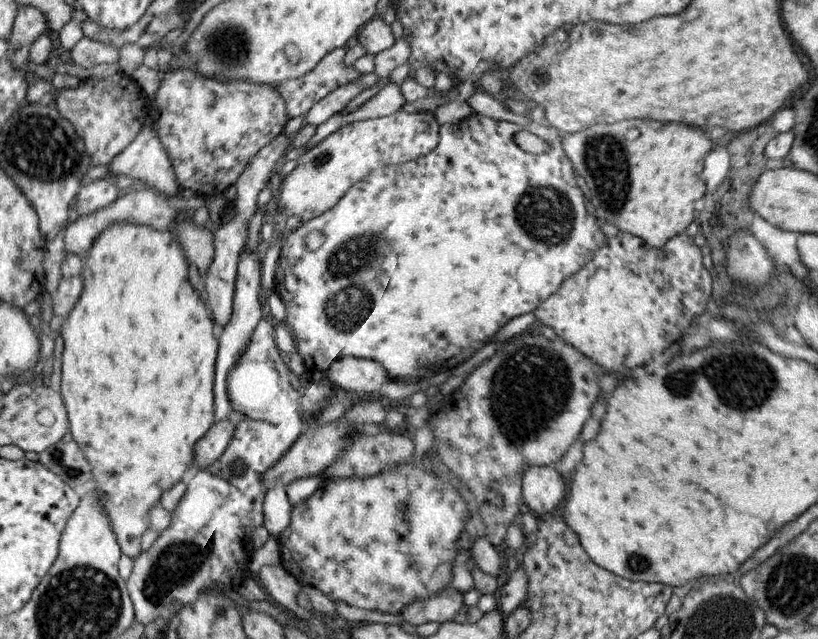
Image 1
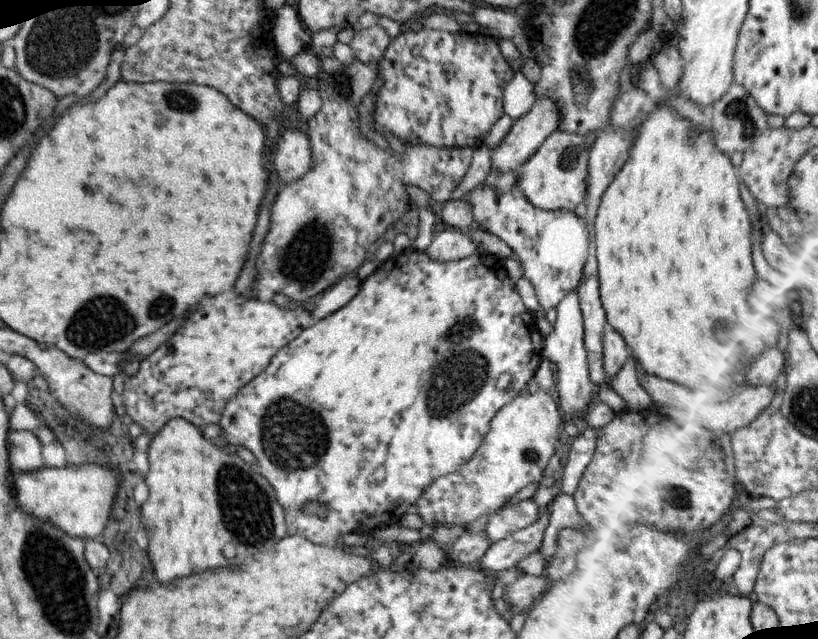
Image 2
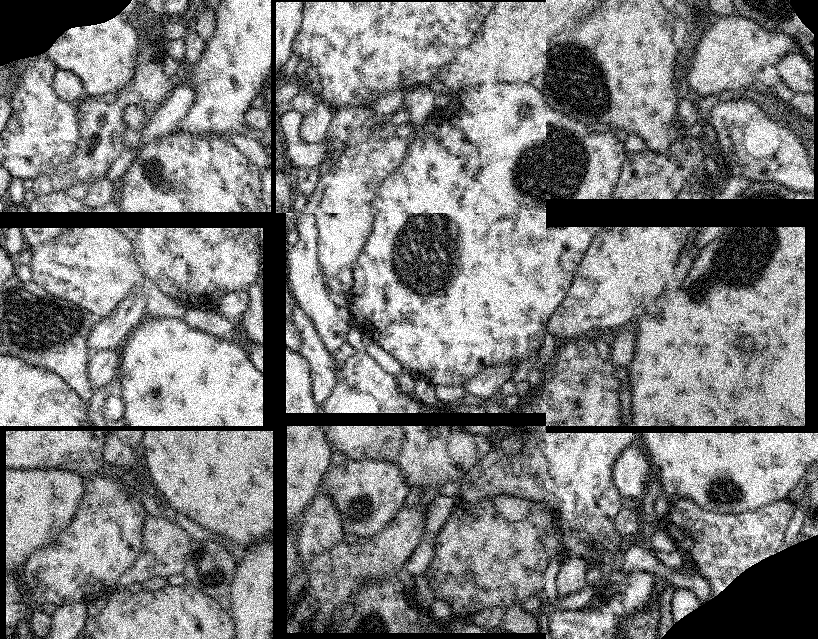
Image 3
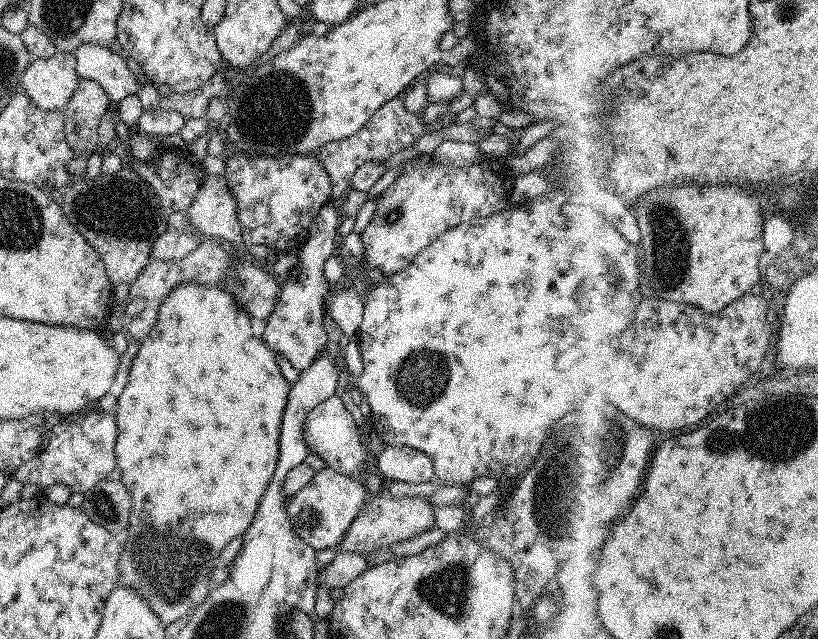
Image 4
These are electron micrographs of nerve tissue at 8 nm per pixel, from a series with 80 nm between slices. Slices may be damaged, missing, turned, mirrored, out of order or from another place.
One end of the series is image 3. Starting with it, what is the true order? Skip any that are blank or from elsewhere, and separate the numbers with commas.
3, 2, 1, 4

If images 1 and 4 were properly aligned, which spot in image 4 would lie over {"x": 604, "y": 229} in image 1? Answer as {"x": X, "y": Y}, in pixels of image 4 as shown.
{"x": 660, "y": 292}

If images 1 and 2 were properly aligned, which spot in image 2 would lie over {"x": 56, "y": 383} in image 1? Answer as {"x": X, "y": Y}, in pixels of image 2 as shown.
{"x": 752, "y": 216}

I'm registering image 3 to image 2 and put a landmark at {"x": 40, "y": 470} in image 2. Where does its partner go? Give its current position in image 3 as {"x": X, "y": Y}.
{"x": 789, "y": 60}

